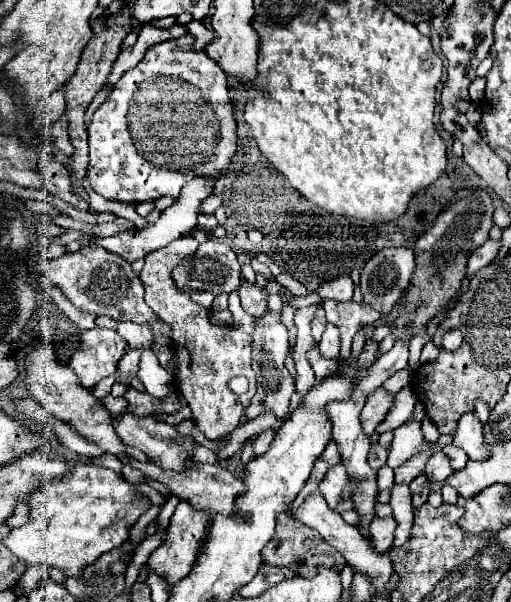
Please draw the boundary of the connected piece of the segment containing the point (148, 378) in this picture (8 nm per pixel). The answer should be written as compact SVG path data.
M142 349L141 363L135 373L135 379L139 379L145 391L153 393L155 397L167 397L165 393L175 391L175 383L171 383L173 375L161 367L157 355L151 349Z

